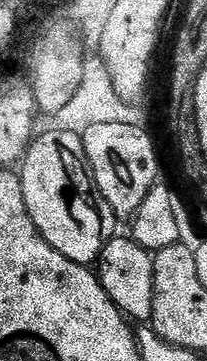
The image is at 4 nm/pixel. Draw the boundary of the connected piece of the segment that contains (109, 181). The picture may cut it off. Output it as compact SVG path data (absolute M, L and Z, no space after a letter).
M101 124L92 125L82 134L92 180L117 219L135 218L142 200L158 185L160 158L148 133L147 129L131 124Z

